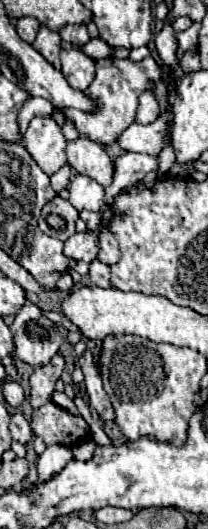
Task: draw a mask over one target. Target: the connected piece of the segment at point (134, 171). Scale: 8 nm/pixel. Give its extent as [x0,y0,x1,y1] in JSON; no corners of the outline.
[106,153,158,201]

